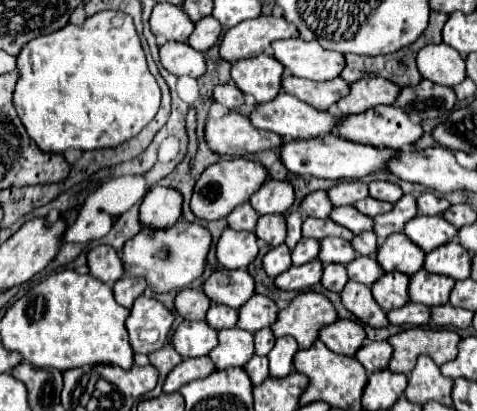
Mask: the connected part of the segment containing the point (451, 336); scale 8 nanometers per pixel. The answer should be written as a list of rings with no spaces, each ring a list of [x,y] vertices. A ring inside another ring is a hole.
[[[409,328],[399,334],[393,334],[387,342],[393,346],[389,370],[409,374],[419,354],[427,354],[435,360],[437,366],[453,360],[457,356],[459,334],[453,330]]]

